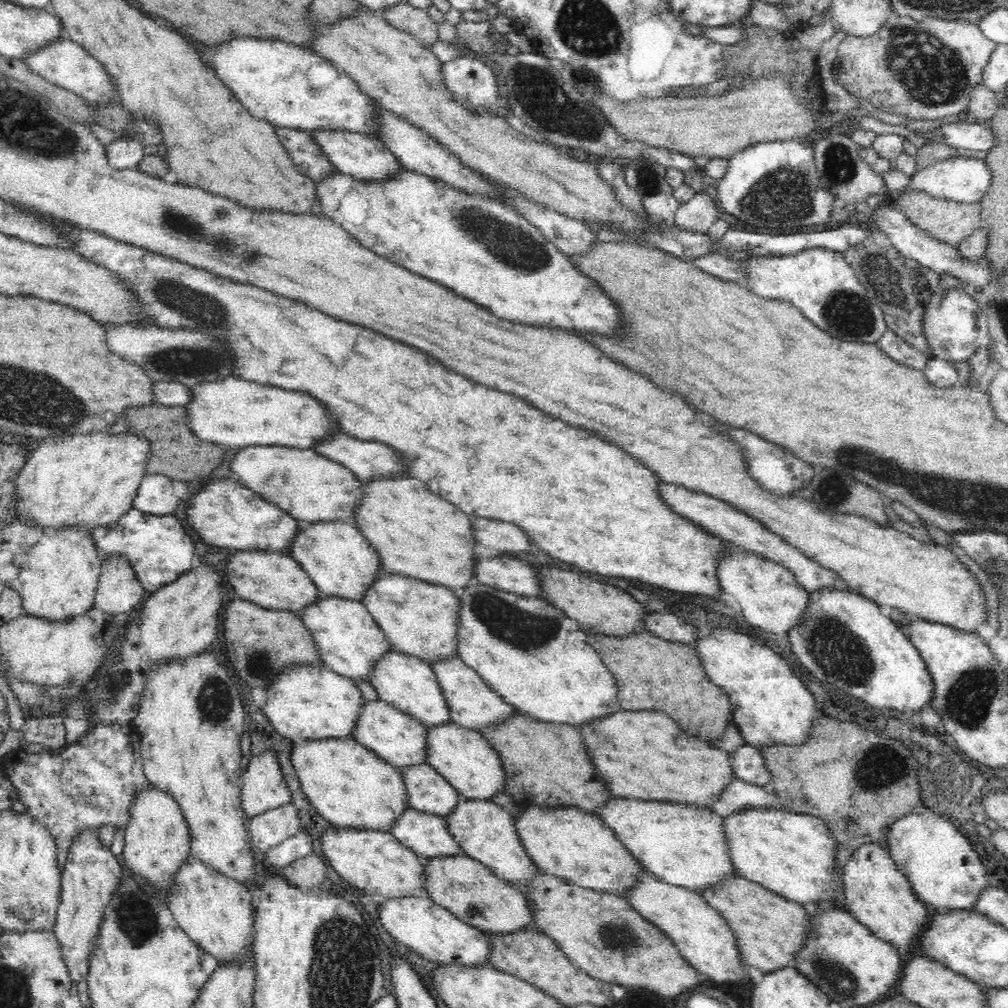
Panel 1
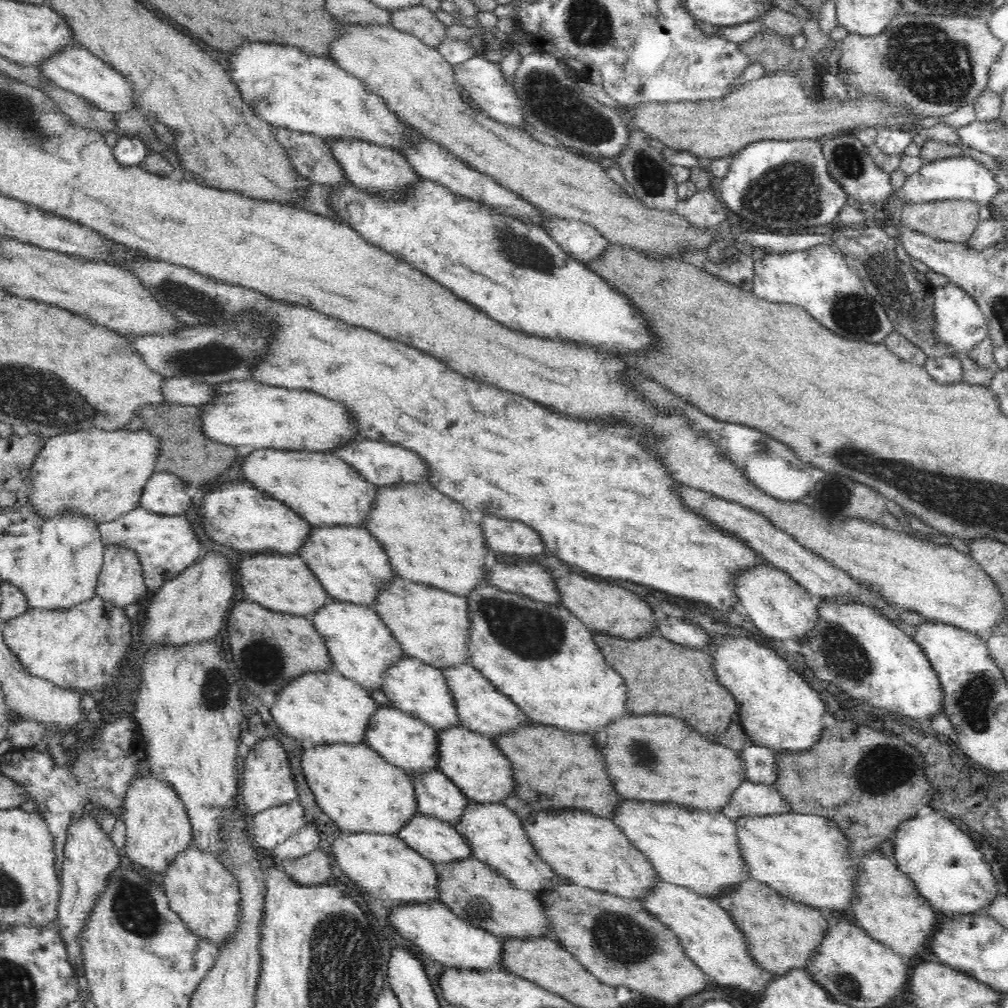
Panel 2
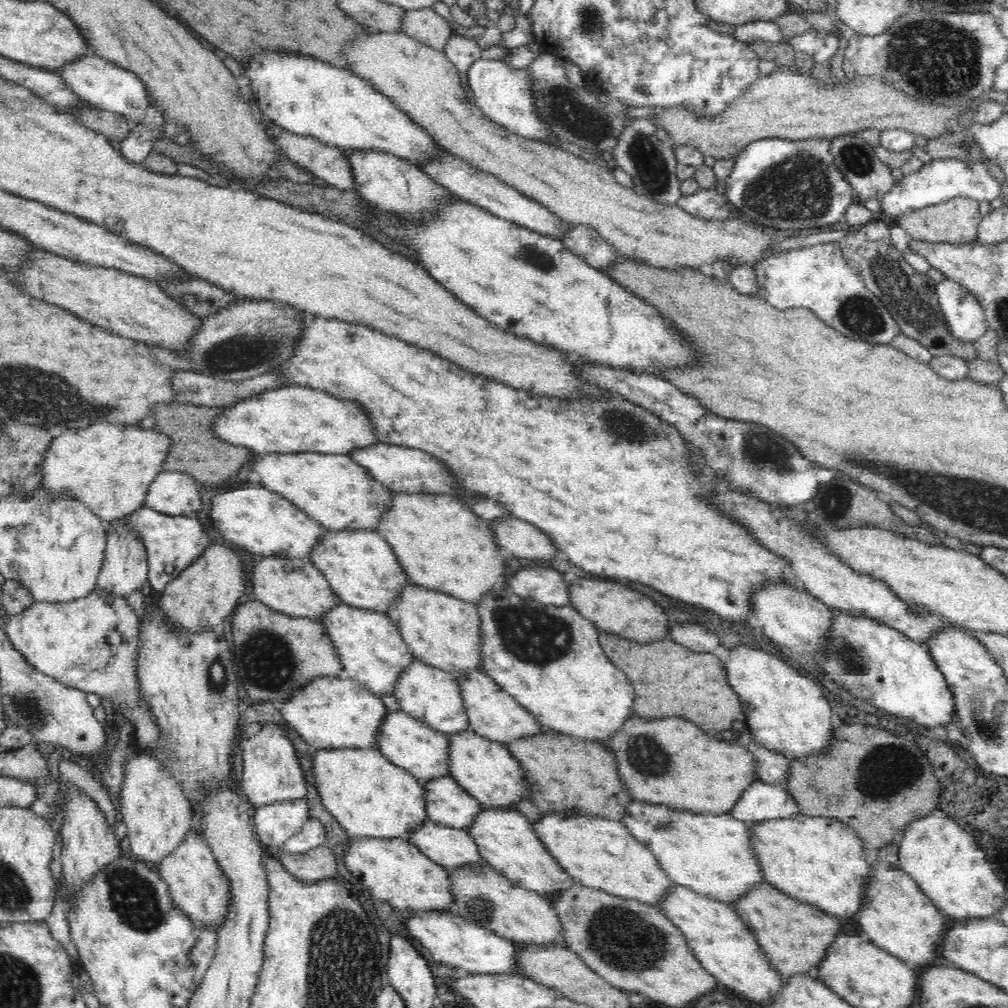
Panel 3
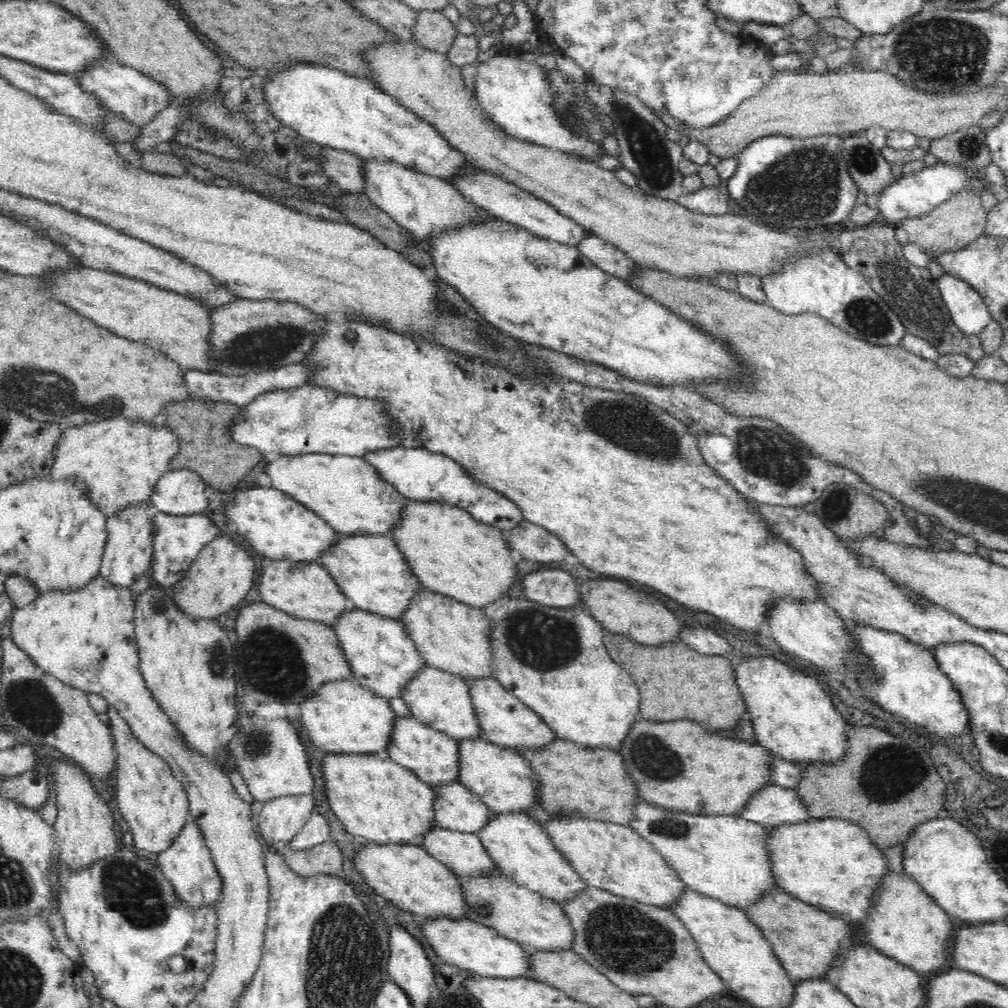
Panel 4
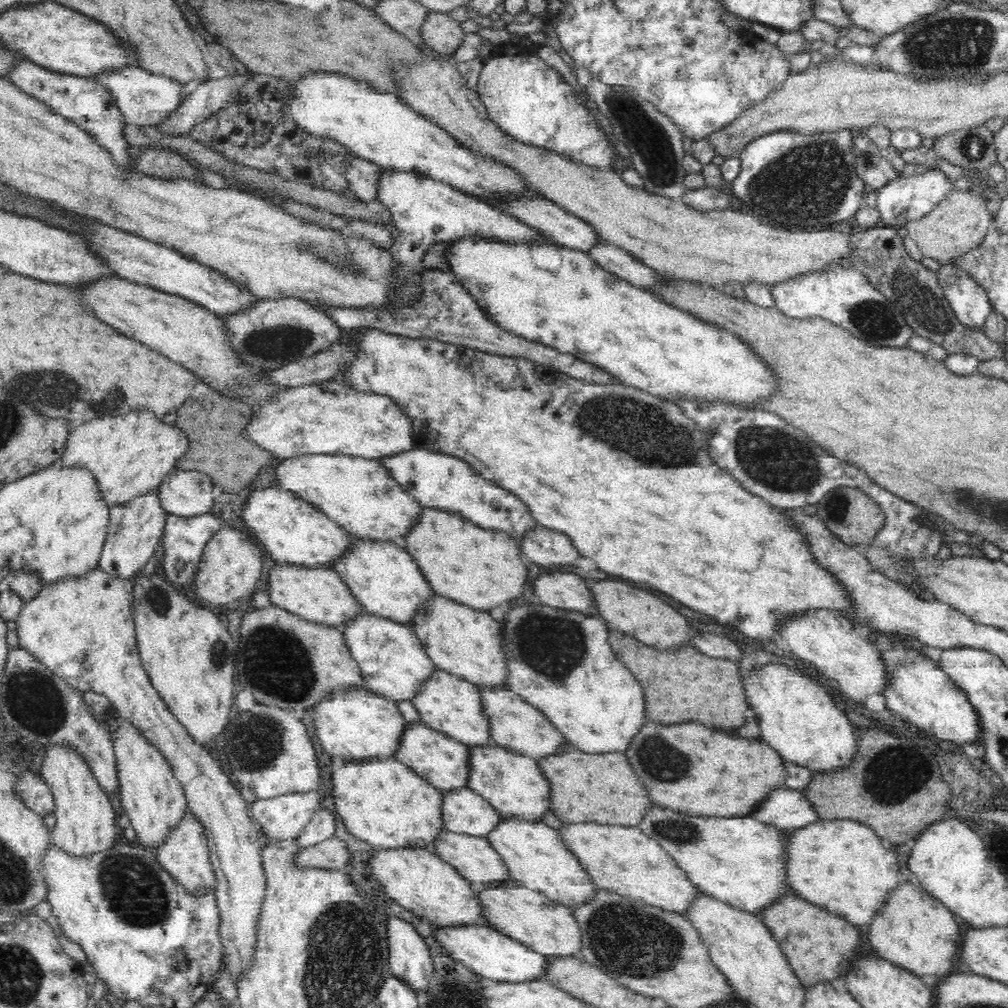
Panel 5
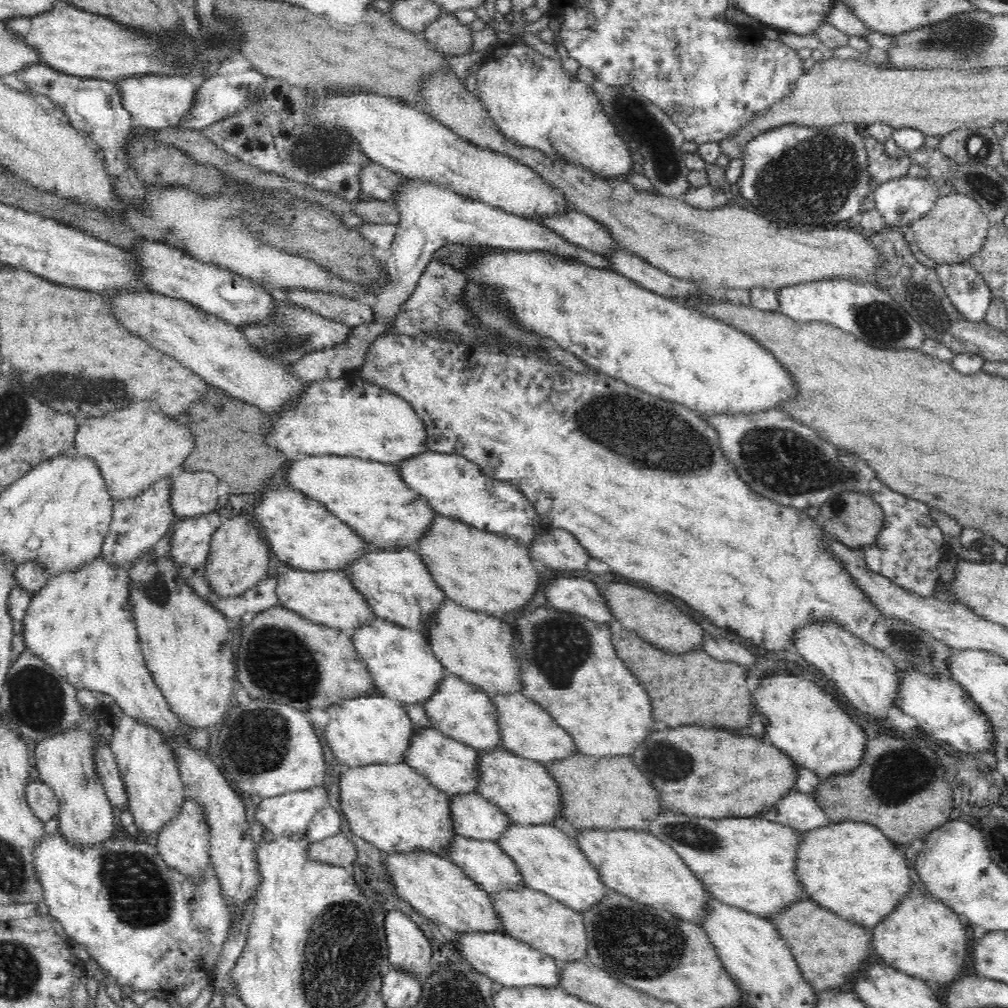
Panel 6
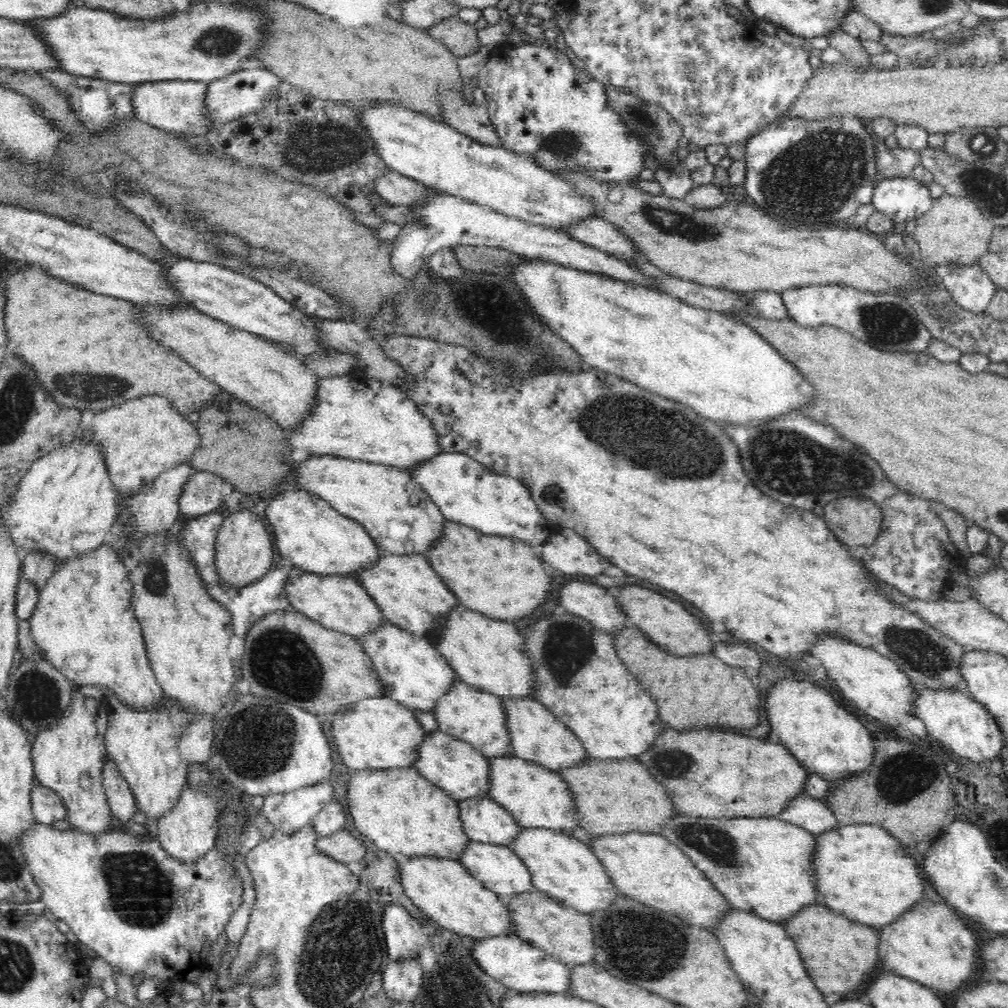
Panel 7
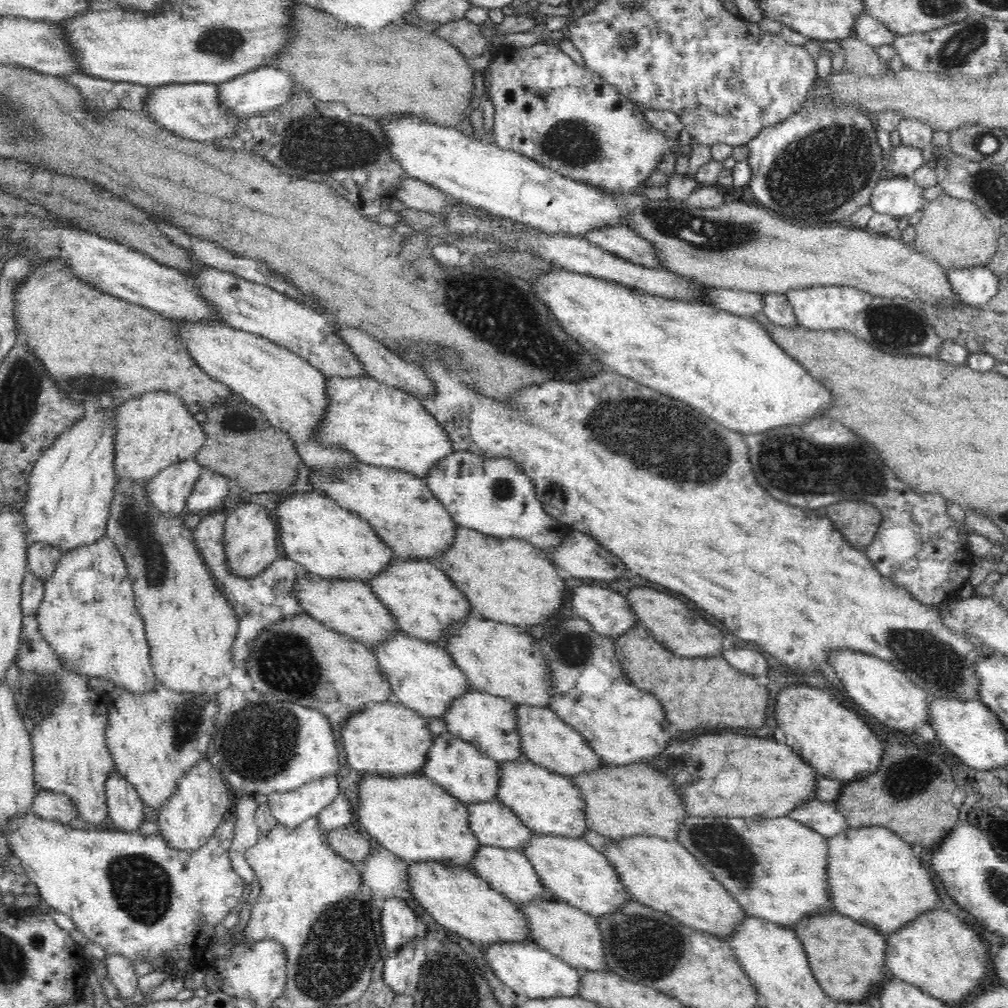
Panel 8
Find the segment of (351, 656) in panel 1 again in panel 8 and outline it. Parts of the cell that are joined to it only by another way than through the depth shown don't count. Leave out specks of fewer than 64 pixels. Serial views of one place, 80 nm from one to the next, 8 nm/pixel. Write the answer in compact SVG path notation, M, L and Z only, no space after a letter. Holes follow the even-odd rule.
M396 632L386 642L372 647L378 657L381 672L392 684L394 699L426 718L444 719L450 706L472 691L468 675L460 669L444 646Z

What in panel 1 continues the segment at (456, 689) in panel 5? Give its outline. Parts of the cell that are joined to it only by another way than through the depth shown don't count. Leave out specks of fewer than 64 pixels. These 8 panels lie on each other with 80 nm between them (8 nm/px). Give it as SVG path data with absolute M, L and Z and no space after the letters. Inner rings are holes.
M396 650L384 656L374 668L370 684L378 692L378 698L390 706L405 712L416 720L420 719L427 727L441 727L452 722L450 707L445 692L438 681L432 664L425 660Z

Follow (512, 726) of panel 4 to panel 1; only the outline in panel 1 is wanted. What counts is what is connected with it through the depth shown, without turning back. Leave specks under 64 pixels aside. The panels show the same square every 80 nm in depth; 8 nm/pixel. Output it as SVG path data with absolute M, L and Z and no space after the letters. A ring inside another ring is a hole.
M460 656L452 660L438 660L437 663L432 663L432 668L438 675L438 681L442 685L442 691L445 692L446 701L450 707L450 717L456 725L480 731L494 724L504 724L510 718L517 716L518 712L514 706L508 704L506 699L494 692L490 685Z

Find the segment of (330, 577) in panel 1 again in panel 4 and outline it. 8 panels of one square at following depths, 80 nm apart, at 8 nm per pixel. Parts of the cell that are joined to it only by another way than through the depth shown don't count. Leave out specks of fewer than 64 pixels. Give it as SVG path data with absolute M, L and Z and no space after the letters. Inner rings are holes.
M340 533L340 542L318 564L326 567L330 575L335 578L341 590L350 597L355 608L368 611L386 618L402 619L410 610L410 602L416 594L423 590L423 585L406 561L404 553L400 551L391 536L364 536Z

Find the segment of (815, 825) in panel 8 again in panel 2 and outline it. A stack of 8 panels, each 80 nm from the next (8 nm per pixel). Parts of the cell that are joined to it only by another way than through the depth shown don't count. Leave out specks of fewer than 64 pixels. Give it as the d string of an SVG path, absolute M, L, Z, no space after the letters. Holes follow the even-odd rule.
M746 781L722 812L730 819L738 820L745 817L779 816L793 810L777 786Z

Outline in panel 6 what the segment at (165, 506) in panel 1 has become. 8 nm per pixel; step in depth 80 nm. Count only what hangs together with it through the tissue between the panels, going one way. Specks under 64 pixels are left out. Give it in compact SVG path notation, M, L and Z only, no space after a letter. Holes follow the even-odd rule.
M180 470L174 476L172 507L178 516L196 517L216 510L219 478L208 471Z

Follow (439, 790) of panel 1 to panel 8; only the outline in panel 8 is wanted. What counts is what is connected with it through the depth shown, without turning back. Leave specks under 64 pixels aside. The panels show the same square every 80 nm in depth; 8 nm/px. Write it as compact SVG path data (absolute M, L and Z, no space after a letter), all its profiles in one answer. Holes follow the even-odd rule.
M495 799L493 802L466 805L469 808L472 831L483 846L492 846L505 850L516 850L524 852L532 840L532 829L525 826L521 819L505 806L500 800Z

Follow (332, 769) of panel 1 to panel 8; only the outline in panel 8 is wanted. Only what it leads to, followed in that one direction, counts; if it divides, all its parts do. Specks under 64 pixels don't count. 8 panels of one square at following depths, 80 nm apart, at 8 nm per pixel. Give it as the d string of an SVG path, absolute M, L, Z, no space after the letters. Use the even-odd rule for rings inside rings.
M364 773L358 784L358 819L368 834L380 841L385 848L396 854L408 864L444 863L445 865L466 867L471 870L472 863L481 852L480 840L472 831L468 806L452 797L432 779L426 776L396 776L383 778Z

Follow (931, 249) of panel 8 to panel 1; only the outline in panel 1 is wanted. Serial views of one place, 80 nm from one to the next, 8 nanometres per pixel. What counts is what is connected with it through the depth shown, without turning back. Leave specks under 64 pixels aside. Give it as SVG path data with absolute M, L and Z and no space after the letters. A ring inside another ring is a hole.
M905 190L896 197L896 205L910 224L921 228L936 240L958 245L980 226L980 203L959 203L946 199L932 199L923 192Z

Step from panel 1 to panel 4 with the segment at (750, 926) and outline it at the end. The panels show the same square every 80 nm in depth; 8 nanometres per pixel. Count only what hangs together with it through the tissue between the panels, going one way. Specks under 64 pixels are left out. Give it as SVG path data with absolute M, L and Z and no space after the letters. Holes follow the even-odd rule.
M778 887L764 894L754 906L746 908L744 912L763 930L762 933L772 943L788 975L799 982L822 980L834 960L843 955L844 949L851 945L854 938L854 930L843 919L802 902Z

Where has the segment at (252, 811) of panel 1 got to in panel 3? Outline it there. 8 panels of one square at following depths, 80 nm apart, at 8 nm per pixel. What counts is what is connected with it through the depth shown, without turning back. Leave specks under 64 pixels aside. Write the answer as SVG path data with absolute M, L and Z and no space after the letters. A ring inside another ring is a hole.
M262 720L256 734L238 742L238 750L243 760L242 790L254 808L282 800L305 798L308 794L308 780L302 770L298 750L284 726Z

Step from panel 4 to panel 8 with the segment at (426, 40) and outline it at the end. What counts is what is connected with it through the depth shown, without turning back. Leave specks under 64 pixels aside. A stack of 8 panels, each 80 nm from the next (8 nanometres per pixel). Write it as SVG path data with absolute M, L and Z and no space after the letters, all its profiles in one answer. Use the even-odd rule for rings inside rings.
M462 19L446 24L440 23L435 33L458 47L466 58L480 58L488 48L480 27L480 24L473 24L468 19Z

